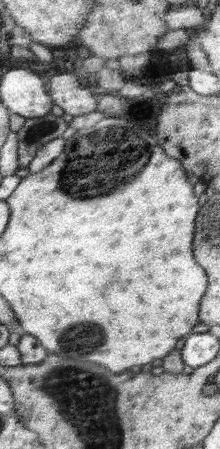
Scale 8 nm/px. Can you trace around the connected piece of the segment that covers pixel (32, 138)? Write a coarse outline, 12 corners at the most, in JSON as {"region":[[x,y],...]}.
{"region":[[54,113],[27,119],[21,137],[21,168],[62,138],[69,123]]}

